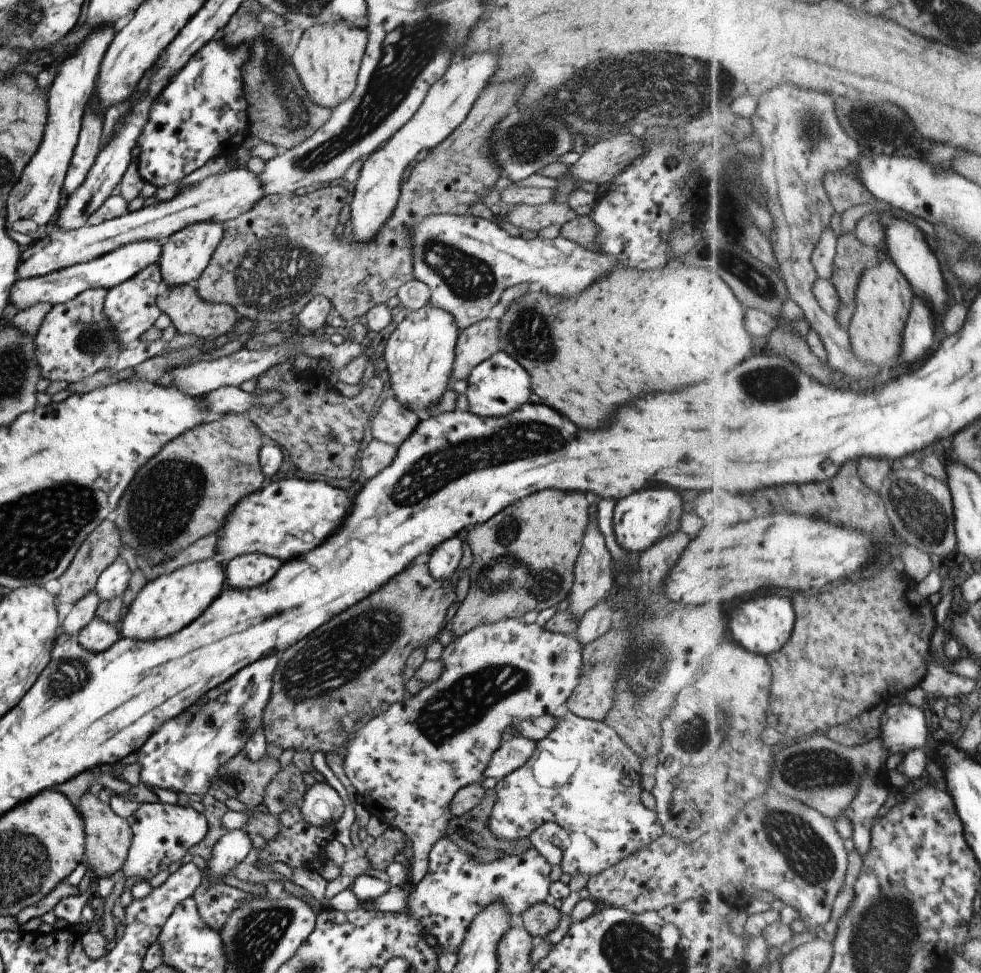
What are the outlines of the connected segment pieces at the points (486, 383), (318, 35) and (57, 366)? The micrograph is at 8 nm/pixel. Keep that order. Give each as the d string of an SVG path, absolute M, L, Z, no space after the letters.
M503 350L476 366L466 381L467 410L484 418L510 414L516 408L521 408L532 394L531 376Z
M344 20L315 24L304 30L296 49L290 53L290 59L312 102L321 108L333 109L350 98L356 86L366 44L367 32Z
M90 288L68 302L52 305L34 336L34 352L41 378L67 384L82 382L86 377L104 370L108 359L124 350L124 346L114 340L112 324L104 316L107 294L104 288Z

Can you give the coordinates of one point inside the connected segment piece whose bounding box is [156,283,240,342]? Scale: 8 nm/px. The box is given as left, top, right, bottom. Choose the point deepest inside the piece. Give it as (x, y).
(190, 314)

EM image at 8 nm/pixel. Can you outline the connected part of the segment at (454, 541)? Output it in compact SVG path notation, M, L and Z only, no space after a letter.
M450 538L442 542L442 546L432 550L428 560L429 572L438 580L449 580L458 570L458 563L462 558L462 544L460 538Z

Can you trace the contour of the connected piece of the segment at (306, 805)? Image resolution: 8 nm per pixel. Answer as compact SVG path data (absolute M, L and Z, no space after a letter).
M327 782L309 786L300 804L304 822L312 826L330 826L338 822L344 812L340 794Z

